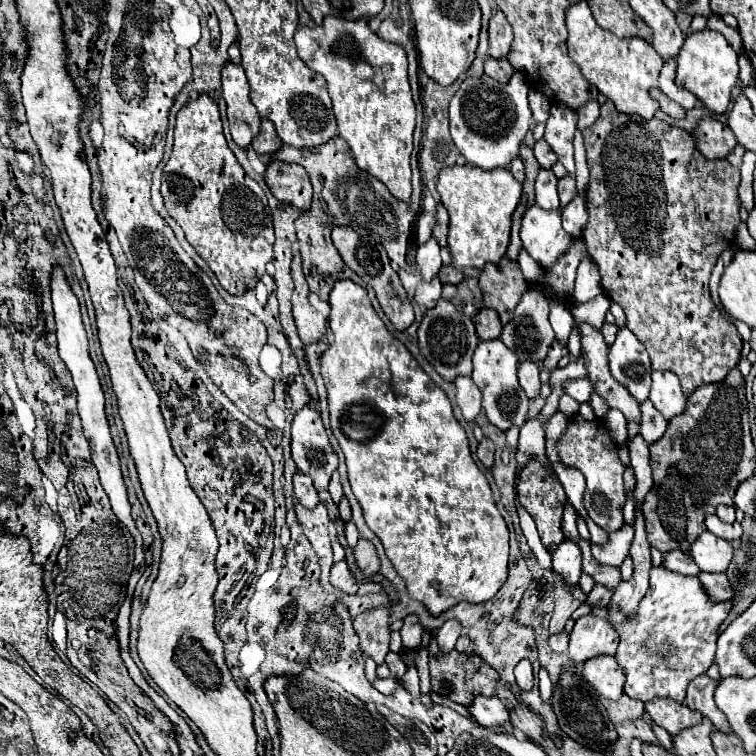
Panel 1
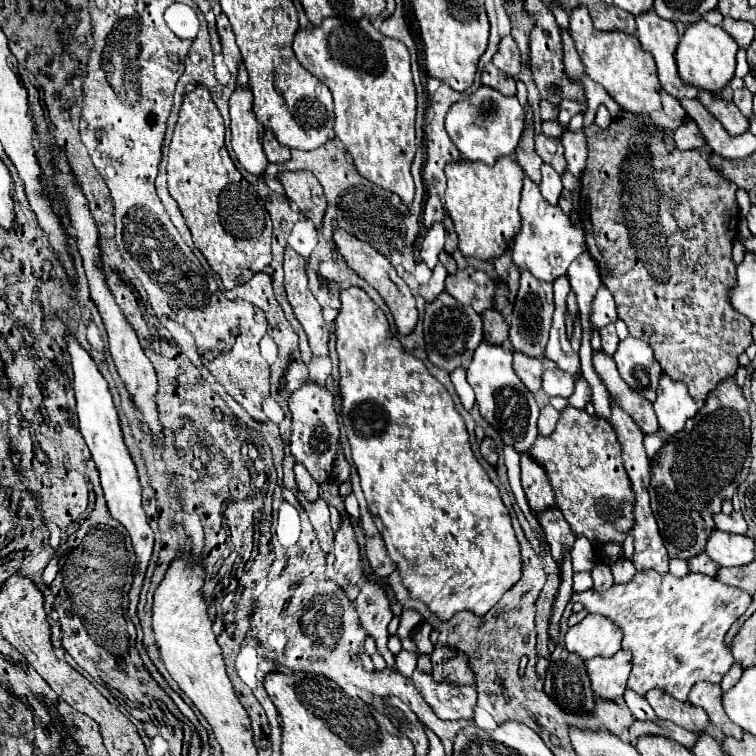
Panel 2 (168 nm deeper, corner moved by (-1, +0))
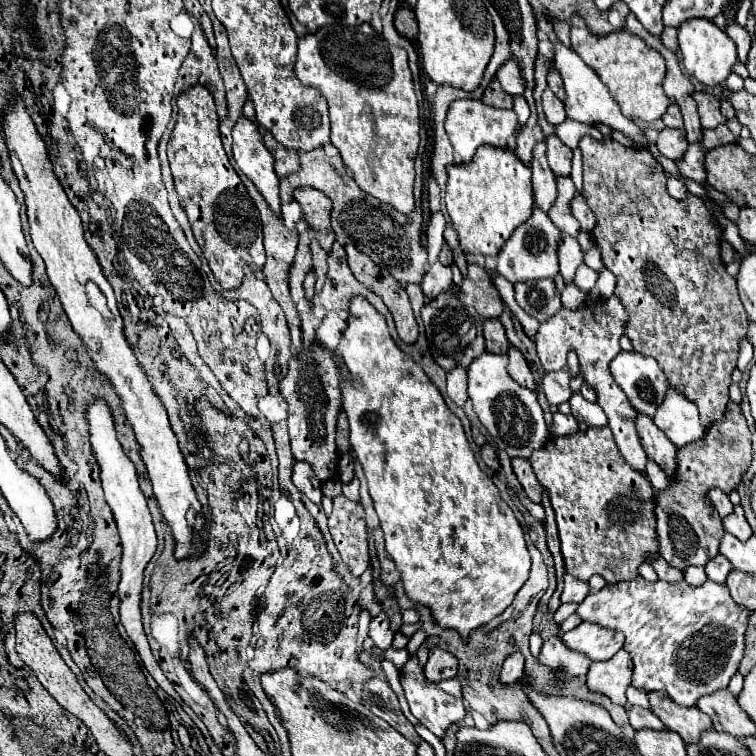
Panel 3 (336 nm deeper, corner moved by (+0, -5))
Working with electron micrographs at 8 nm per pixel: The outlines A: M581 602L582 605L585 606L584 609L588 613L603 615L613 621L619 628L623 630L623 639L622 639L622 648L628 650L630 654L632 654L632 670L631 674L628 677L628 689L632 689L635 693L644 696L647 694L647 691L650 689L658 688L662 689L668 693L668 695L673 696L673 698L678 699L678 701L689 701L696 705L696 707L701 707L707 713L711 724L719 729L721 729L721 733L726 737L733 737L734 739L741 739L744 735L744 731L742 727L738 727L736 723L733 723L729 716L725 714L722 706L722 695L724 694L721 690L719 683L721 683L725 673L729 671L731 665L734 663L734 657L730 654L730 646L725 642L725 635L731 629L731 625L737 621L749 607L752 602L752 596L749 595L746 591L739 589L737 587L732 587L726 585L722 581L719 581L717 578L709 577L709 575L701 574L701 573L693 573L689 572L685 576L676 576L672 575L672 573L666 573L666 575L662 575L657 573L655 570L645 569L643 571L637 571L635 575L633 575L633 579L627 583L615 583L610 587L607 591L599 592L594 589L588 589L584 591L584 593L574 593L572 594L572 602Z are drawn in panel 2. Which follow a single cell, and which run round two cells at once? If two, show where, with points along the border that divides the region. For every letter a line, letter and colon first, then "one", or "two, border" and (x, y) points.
A: two, border (718, 684), (706, 681), (697, 682), (688, 692), (688, 699)

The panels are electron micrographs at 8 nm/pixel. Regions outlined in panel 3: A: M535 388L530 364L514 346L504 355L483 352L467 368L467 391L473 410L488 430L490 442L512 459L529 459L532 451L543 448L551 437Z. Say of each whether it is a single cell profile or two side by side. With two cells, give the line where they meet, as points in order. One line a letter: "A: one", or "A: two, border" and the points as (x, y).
A: two, border (507, 354), (507, 373), (523, 387), (534, 391)

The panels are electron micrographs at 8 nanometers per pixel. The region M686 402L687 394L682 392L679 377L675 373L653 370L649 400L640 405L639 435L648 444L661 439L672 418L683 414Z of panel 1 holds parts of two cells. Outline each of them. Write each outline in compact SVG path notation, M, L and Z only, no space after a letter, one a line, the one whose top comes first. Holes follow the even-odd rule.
M653 370L649 400L662 413L666 421L683 414L687 402L687 394L682 392L679 377L672 371Z
M650 400L641 403L640 408L639 435L642 435L648 444L654 443L664 436L669 422Z

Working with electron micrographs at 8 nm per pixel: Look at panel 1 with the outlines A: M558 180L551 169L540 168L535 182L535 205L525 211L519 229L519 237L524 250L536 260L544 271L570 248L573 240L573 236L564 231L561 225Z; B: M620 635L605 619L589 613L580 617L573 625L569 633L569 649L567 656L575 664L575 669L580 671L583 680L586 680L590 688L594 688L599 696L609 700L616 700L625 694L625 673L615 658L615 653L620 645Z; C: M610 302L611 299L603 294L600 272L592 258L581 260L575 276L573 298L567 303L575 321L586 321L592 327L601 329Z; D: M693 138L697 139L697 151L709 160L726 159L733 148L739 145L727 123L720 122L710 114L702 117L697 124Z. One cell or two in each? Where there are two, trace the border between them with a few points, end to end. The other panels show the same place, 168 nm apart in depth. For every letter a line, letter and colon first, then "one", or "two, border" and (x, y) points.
A: two, border (535, 205), (548, 211), (560, 210)
B: two, border (614, 656), (592, 656), (579, 670)
C: two, border (602, 294), (586, 302), (572, 300)
D: one

